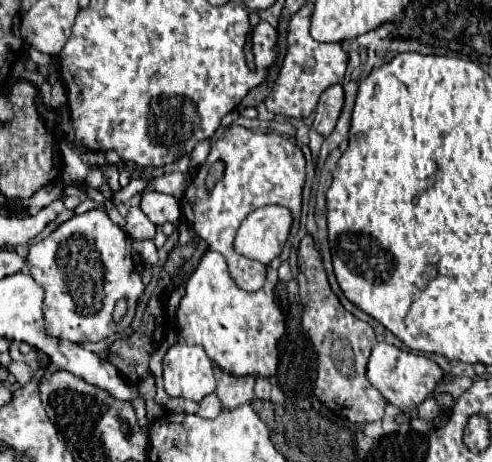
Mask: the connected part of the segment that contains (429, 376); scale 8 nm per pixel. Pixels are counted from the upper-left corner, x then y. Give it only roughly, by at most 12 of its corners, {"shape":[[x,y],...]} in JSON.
{"shape":[[377,343],[369,383],[397,407],[423,403],[443,369]]}

